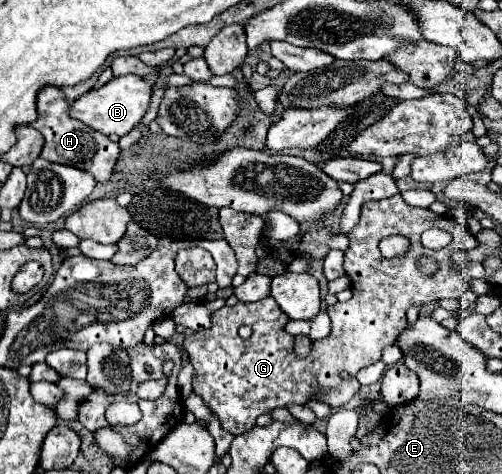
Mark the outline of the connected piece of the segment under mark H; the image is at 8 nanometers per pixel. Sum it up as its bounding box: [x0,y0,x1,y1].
[31,87,119,183]

